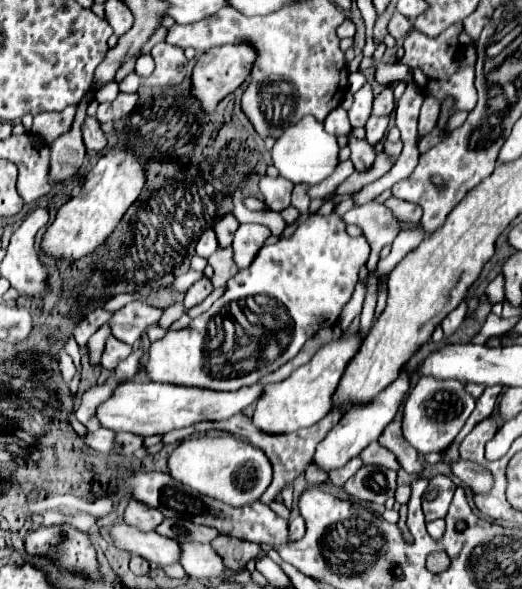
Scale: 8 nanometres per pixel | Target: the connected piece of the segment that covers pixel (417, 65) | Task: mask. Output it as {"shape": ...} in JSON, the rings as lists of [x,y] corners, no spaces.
{"shape":[[[457,22],[441,32],[437,38],[429,38],[419,30],[411,30],[405,38],[405,56],[399,58],[399,64],[411,68],[415,86],[421,88],[425,96],[437,98],[443,106],[447,98],[453,98],[453,112],[471,112],[477,104],[477,90],[473,86],[473,66],[461,66],[461,44],[459,34],[463,32],[463,24]]]}

